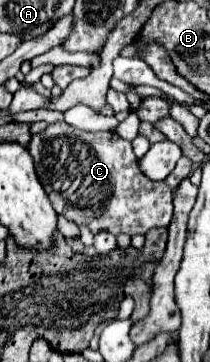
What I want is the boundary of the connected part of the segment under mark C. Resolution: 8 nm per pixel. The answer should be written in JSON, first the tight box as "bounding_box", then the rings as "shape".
{"bounding_box":[28,123,194,235],"shape":[[[68,123],[48,125],[46,131],[32,137],[28,151],[34,159],[38,179],[44,185],[52,201],[52,207],[58,213],[64,215],[68,221],[76,223],[78,227],[86,225],[92,233],[108,231],[112,235],[120,235],[120,233],[146,235],[152,227],[168,227],[172,219],[172,191],[174,187],[180,185],[182,179],[186,179],[192,173],[192,167],[194,167],[188,157],[182,157],[176,163],[174,171],[164,181],[148,181],[138,167],[132,145],[124,141],[120,135],[116,135],[114,131],[88,133],[88,131],[74,129]]]}

